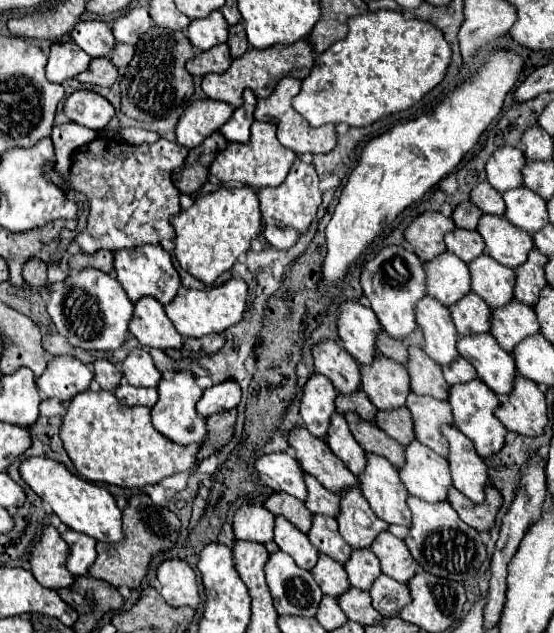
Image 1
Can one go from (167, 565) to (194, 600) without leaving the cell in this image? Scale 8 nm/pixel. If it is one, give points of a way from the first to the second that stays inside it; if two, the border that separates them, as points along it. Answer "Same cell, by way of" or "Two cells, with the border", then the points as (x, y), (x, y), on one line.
Same cell, by way of (181, 580)

